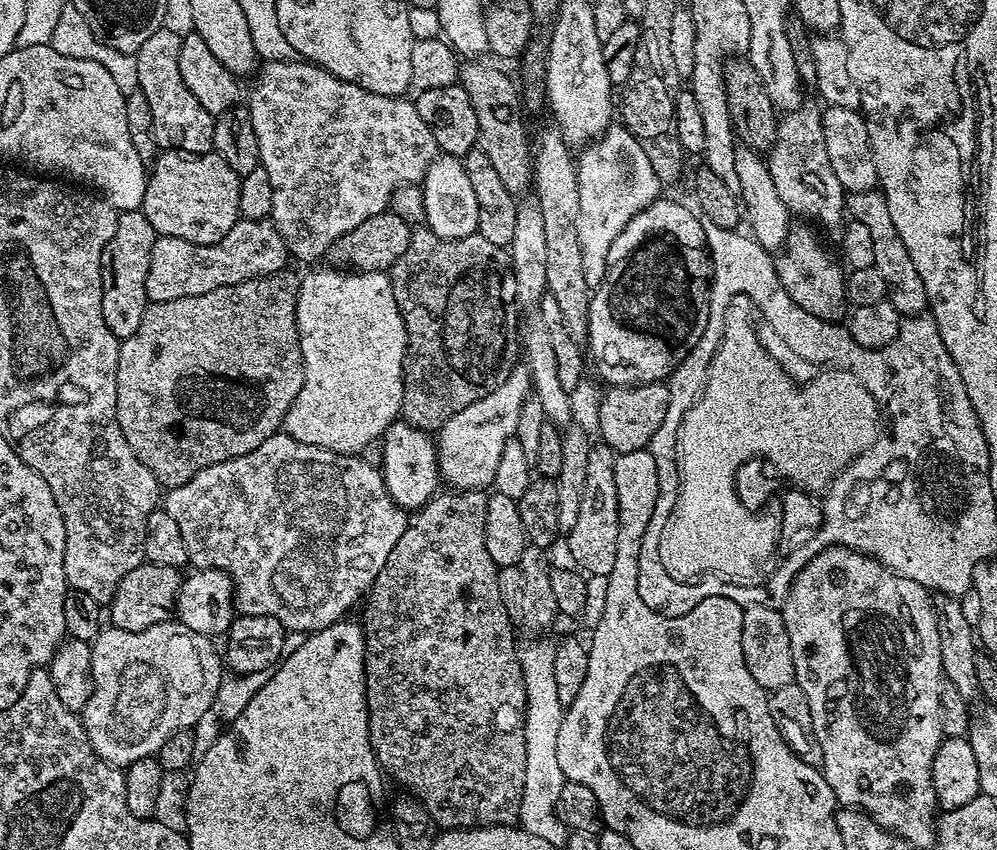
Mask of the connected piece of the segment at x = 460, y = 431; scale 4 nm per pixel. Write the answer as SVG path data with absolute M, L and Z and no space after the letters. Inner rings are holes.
M517 366L512 369L506 382L502 382L498 390L494 390L494 394L486 394L486 398L478 398L478 402L466 406L466 410L458 410L458 414L454 414L450 422L440 427L438 430L440 479L449 489L484 490L495 481L502 450L506 442L515 437L522 406L532 395L532 379L527 367Z

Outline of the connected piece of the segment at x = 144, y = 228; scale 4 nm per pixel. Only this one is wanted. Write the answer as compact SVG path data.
M144 211L121 212L116 218L114 238L110 238L110 242L106 242L106 250L102 254L102 290L104 291L102 294L102 318L106 318L106 326L110 326L110 334L114 334L119 341L130 338L130 334L134 334L134 330L138 330L138 326L142 326L142 314L148 309L150 303L146 294L146 274L150 274L150 252L154 250L157 235L154 226L150 226L150 218L146 218Z

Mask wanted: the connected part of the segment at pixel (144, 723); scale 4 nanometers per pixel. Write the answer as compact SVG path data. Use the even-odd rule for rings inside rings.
M165 622L163 624L155 624L146 630L138 630L131 632L130 630L118 630L117 628L108 626L101 631L95 640L91 641L92 645L92 693L90 694L90 702L86 702L82 713L82 723L90 746L94 746L94 750L107 764L113 764L114 767L121 770L128 767L129 764L138 762L138 758L146 758L147 756L155 756L157 750L162 746L162 742L166 742L166 738L170 738L170 734L174 734L183 728L193 729L198 718L211 709L214 702L214 696L218 691L220 679L222 677L222 656L216 653L216 648L211 639L202 634L198 634L194 630L190 630L184 624L179 622Z

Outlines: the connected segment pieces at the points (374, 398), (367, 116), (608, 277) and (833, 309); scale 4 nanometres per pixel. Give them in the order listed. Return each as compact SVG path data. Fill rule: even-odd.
M327 266L321 272L312 272L306 275L300 282L300 293L298 294L298 334L300 335L300 349L304 359L304 381L302 390L298 390L298 398L290 406L286 414L282 428L290 438L298 442L306 442L310 446L322 446L331 452L346 452L349 454L360 454L372 443L379 441L387 432L391 424L397 423L401 415L400 403L404 393L404 348L408 345L408 335L402 322L402 314L398 310L398 302L394 302L394 290L388 272L354 272L351 270L337 270L335 267Z
M294 58L267 61L255 73L255 80L256 85L253 86L252 93L249 96L247 93L246 107L250 114L250 122L254 126L254 138L258 138L260 167L266 170L266 174L270 174L270 186L274 186L274 206L270 219L278 230L278 234L282 234L282 242L286 242L288 255L293 261L316 260L319 256L327 257L331 253L334 242L338 242L342 234L350 234L350 230L354 230L354 226L359 226L361 222L366 222L366 218L374 218L374 214L385 212L391 205L392 195L396 188L401 188L403 184L419 185L428 172L428 167L438 155L434 134L430 134L430 126L422 122L422 117L419 116L416 105L411 99L367 92L362 86L331 76L324 68L317 68L316 65L307 62L299 62Z
M657 198L653 204L646 206L630 222L626 222L626 230L614 238L614 246L610 246L610 254L606 258L606 274L600 287L595 289L590 310L588 311L588 339L586 352L590 357L590 364L596 367L596 372L605 380L605 385L614 388L632 388L635 384L658 384L667 381L672 371L686 359L694 350L706 330L707 318L710 314L710 285L712 282L712 257L708 251L708 243L704 237L704 226L701 217L691 207L684 204L675 204L672 200Z
M793 227L789 231L787 242L784 243L779 255L775 257L776 273L786 294L790 294L790 298L794 298L794 302L798 302L798 306L802 306L802 310L806 310L826 322L836 322L850 308L845 284L846 272L841 261L837 257L836 261L824 249L823 242L811 232L813 229L808 228Z

